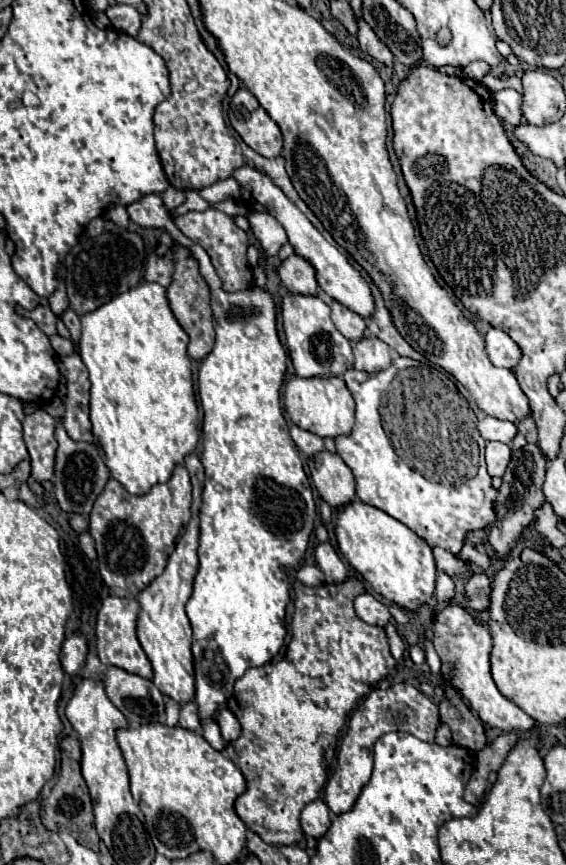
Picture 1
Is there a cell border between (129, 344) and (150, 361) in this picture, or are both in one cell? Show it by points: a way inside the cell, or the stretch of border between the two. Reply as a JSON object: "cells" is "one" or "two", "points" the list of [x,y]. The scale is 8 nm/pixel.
{"cells":"one","points":[[140,352]]}

